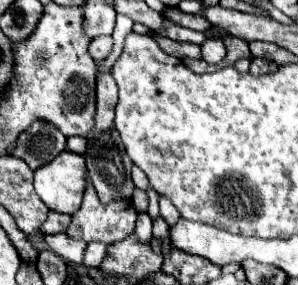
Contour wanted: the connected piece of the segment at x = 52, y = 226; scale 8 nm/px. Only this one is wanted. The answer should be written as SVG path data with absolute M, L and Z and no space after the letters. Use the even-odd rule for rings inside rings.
M48 212L48 218L42 226L44 234L58 234L64 232L70 224L70 216L68 214L60 214L60 212Z

